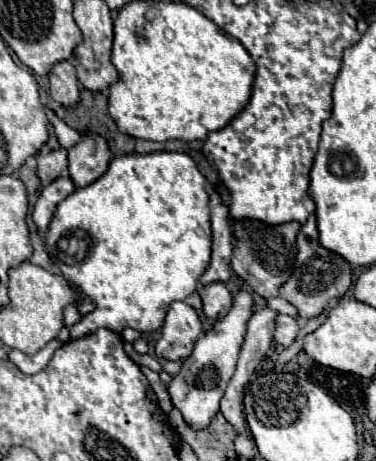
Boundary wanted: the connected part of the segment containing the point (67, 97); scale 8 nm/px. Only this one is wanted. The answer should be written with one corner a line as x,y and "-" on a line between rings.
62,60
62,62
54,64
54,68
48,74
48,82
50,82
50,96
56,102
60,102
62,106
70,106
70,104
78,102
78,98
80,98
78,78
76,78
76,70
70,62

